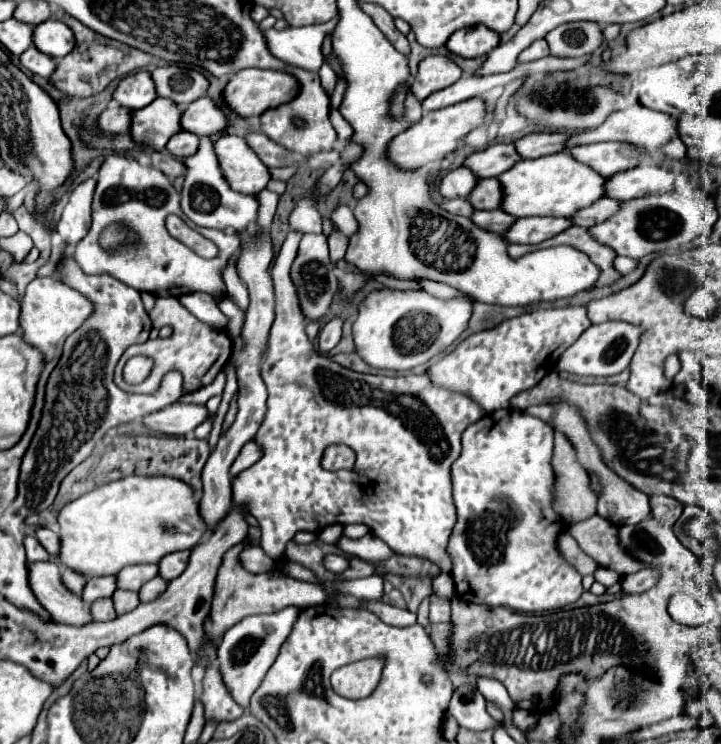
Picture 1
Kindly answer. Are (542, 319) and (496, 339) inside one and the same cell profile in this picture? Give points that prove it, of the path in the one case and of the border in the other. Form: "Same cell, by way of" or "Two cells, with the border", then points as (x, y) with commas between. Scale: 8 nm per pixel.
Same cell, by way of (539, 328), (531, 355), (513, 351)

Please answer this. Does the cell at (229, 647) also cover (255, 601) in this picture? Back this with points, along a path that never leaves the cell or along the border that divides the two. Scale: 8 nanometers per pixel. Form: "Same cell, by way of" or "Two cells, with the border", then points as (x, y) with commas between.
Two cells, with the border (218, 641), (222, 640), (224, 633), (230, 627), (233, 627), (236, 623), (249, 616), (273, 613), (289, 606), (298, 606), (301, 610)

